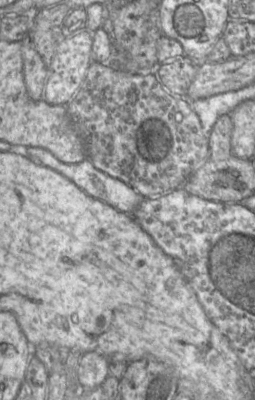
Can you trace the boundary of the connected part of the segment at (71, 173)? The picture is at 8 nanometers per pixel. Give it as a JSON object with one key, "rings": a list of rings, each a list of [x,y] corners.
{"rings":[[[27,147],[26,153],[26,156],[28,156],[34,163],[41,164],[57,171],[72,181],[89,196],[103,201],[118,211],[133,215],[134,211],[144,199],[142,195],[140,195],[136,190],[134,190],[125,182],[109,176],[108,174],[97,169],[88,157],[79,163],[68,164],[58,160],[50,151],[41,147]]]}

